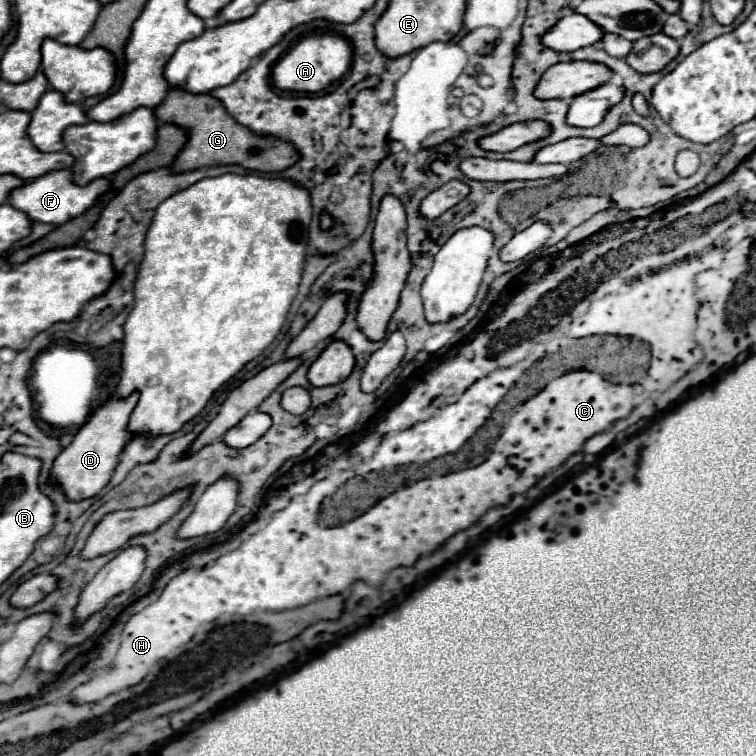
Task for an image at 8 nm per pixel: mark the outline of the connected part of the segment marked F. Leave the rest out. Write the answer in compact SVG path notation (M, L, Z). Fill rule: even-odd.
M53 170L53 172L47 172L35 180L25 182L23 186L15 188L9 194L9 204L13 208L25 212L27 218L33 222L59 226L71 218L81 216L89 206L93 206L93 202L97 202L97 198L101 194L105 194L105 190L109 190L109 180L105 180L105 178L97 178L85 186L73 186L71 170Z

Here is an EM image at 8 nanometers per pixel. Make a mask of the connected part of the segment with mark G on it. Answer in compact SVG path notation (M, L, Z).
M169 90L165 100L155 108L155 118L159 122L181 126L187 132L187 142L171 166L171 172L177 174L213 164L239 164L257 172L281 172L293 166L299 158L297 150L293 150L289 142L257 136L245 126L235 126L235 120L227 114L221 102L211 98L211 94L185 94L185 90Z

